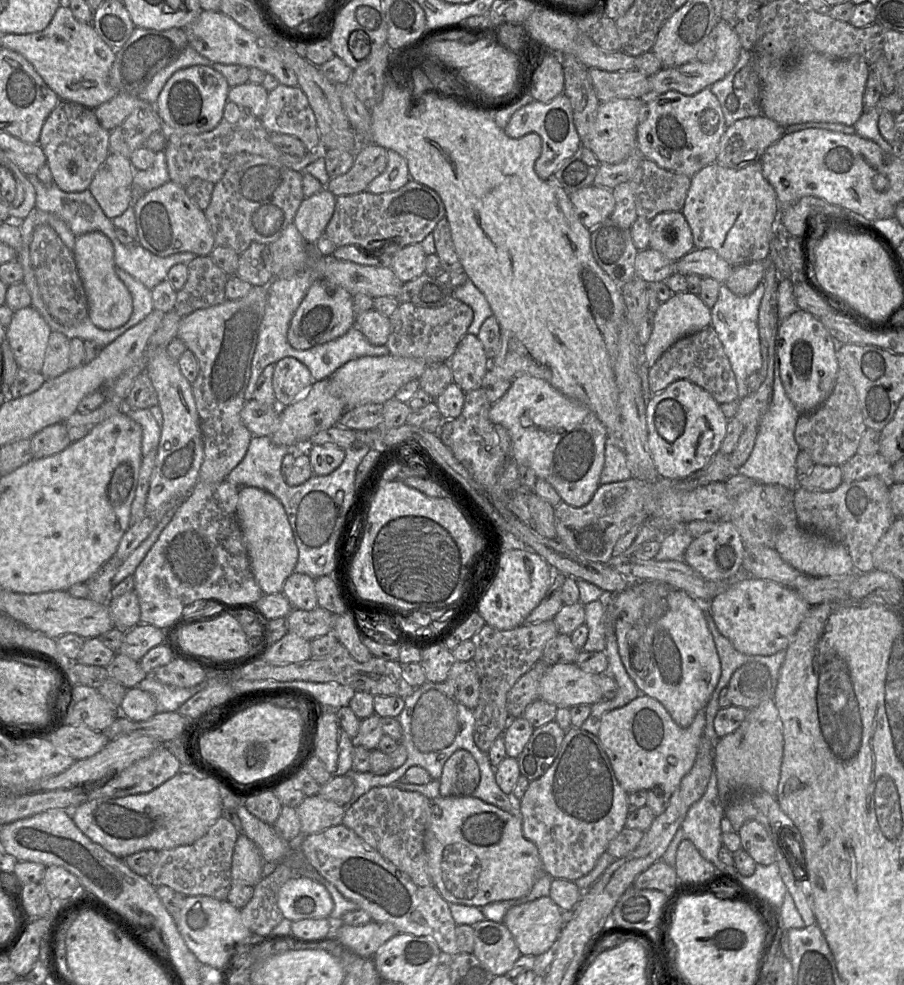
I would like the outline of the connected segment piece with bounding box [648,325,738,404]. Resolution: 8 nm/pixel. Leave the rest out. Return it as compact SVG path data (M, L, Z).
M711 325L679 339L649 368L648 380L651 395L663 391L671 383L681 379L686 379L708 391L719 404L732 402L738 397L735 374L723 344Z

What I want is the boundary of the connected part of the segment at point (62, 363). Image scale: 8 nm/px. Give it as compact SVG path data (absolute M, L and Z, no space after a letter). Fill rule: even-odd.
M51 331L41 369L41 373L46 379L53 379L70 369L69 341L70 339L62 333Z

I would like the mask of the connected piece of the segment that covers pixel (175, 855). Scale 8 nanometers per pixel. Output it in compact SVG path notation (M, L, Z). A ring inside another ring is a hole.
M221 816L207 833L194 843L158 851L157 862L147 877L154 887L166 885L185 896L210 896L217 900L227 900L232 885L232 856L238 836L235 826Z

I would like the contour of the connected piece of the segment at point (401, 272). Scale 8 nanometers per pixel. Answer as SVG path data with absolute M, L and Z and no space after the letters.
M421 243L411 244L402 248L394 248L396 249L396 251L393 254L390 268L403 283L413 280L425 273L426 253Z

